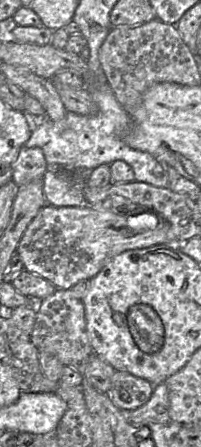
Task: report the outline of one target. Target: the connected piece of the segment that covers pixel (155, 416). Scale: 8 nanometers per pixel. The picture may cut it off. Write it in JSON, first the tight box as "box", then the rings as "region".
{"box":[122,383,171,427],"region":[[[165,383],[154,385],[150,399],[135,410],[122,410],[123,416],[134,426],[142,427],[148,423],[166,424],[171,421],[170,400]]]}

